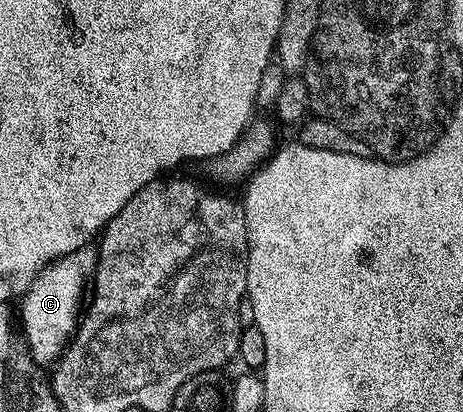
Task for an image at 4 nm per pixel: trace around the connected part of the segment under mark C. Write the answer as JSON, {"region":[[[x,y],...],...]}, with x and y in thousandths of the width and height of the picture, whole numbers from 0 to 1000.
{"region":[[[184,600],[114,633],[73,677],[41,733],[39,789],[52,796],[52,828],[60,835],[58,864],[89,891],[114,883],[140,828],[156,813],[168,779],[168,740],[177,701],[186,697],[186,667],[207,648],[207,604]]]}

